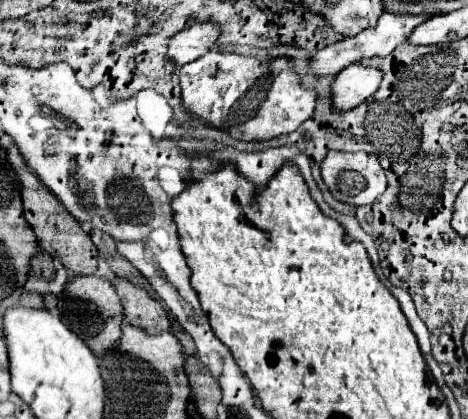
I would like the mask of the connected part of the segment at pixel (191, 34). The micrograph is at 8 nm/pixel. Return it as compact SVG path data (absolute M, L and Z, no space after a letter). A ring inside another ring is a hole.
M212 21L204 23L194 23L192 27L180 31L176 37L170 39L168 45L168 57L176 65L192 63L198 57L206 55L218 41L220 37L220 27Z

